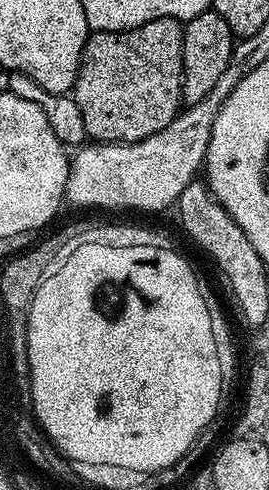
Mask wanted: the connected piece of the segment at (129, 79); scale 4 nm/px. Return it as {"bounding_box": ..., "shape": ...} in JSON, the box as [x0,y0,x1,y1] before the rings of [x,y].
{"bounding_box":[74,18,184,144],"shape":[[[179,18],[150,20],[133,30],[89,33],[74,87],[89,139],[100,144],[141,142],[175,120],[184,97],[183,43]]]}

